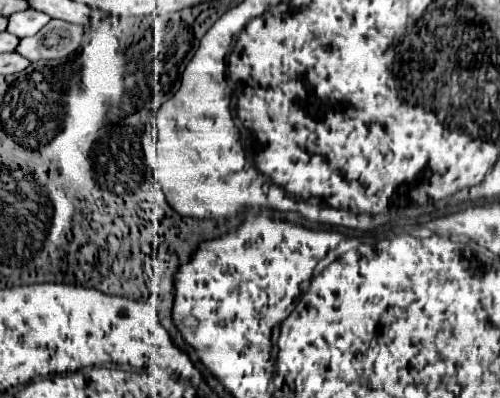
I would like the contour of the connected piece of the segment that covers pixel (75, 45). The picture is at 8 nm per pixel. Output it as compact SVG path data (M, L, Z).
M51 19L37 35L21 39L17 51L31 61L65 59L81 47L83 39L85 27L61 19Z

